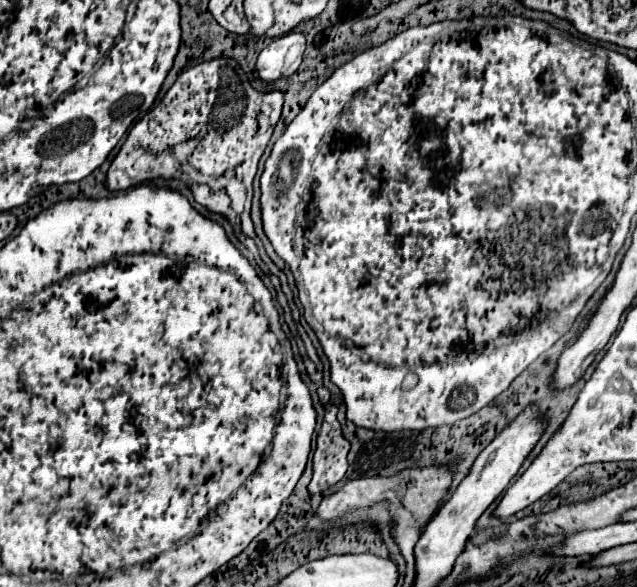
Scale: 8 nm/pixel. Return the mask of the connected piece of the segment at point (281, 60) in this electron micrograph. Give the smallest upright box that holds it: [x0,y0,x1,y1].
[255,32,305,82]

